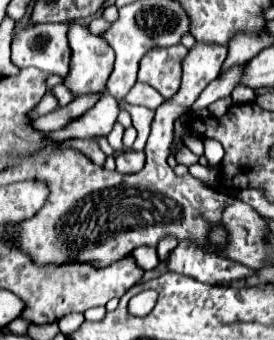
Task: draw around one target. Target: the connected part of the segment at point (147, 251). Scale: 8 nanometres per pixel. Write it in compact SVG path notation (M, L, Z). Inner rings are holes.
M139 246L139 248L135 248L135 254L133 254L133 256L135 256L137 264L139 264L143 270L151 270L151 268L155 268L155 266L159 264L153 246Z

